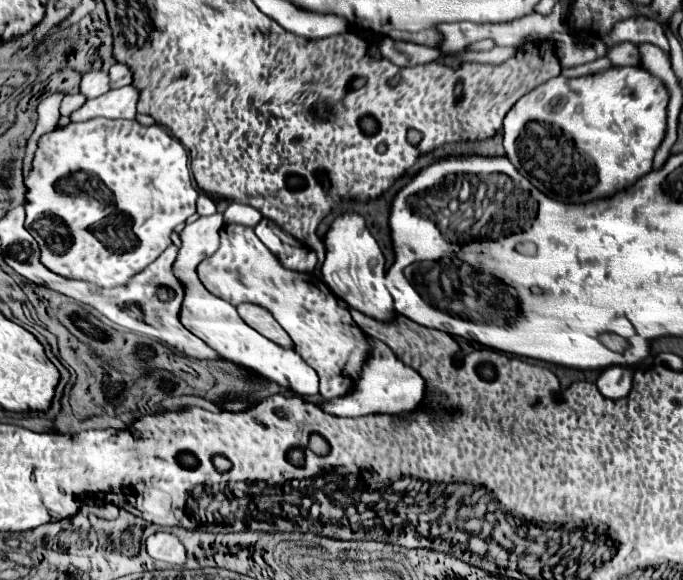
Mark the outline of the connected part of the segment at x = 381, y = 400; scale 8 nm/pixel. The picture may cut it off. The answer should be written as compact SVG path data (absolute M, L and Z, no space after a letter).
M368 338L368 342L372 346L372 354L370 360L364 364L360 380L350 394L336 400L322 400L318 406L326 414L340 418L358 418L366 414L400 414L404 410L414 410L422 402L426 390L424 378L414 368L400 362L384 342L376 338Z

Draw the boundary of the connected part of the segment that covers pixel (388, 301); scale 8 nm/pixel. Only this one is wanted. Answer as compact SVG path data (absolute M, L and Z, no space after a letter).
M346 212L340 218L336 218L324 238L324 244L326 244L326 260L322 266L322 276L328 288L336 296L344 298L344 301L338 300L338 304L343 308L347 308L348 304L376 320L392 318L394 316L392 296L384 286L386 258L380 244L368 232L362 216Z

